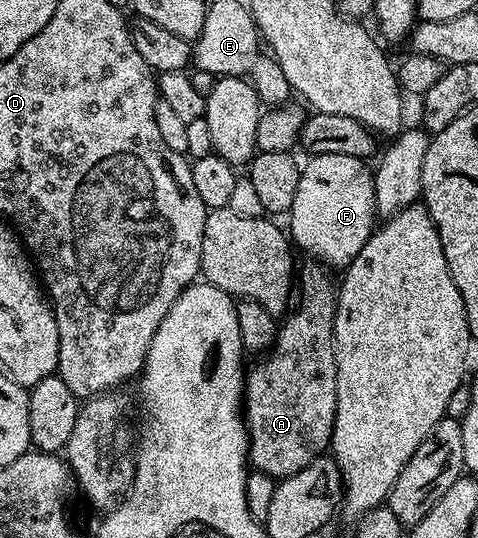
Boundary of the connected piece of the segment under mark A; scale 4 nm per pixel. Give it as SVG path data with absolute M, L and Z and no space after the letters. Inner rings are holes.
M318 261L301 264L300 274L296 279L296 303L298 308L287 310L284 318L277 324L274 336L274 346L261 356L262 359L254 368L247 370L244 375L244 426L248 436L248 463L253 470L268 473L276 481L286 479L289 475L300 473L307 465L319 458L329 448L330 438L334 436L334 418L336 417L336 357L334 356L334 308L336 306L336 283L330 280L330 275L325 266Z

